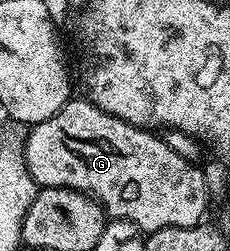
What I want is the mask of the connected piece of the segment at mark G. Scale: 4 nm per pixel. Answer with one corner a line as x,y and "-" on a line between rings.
70,98
48,121
40,121
29,128
30,136
24,144
28,173
39,188
70,187
83,191
98,200
110,219
127,219
143,231
151,233
174,227
198,227
206,215
208,192
203,168
189,163
184,157
170,149
161,134
144,127
134,127
120,117
112,117
90,102
89,98

